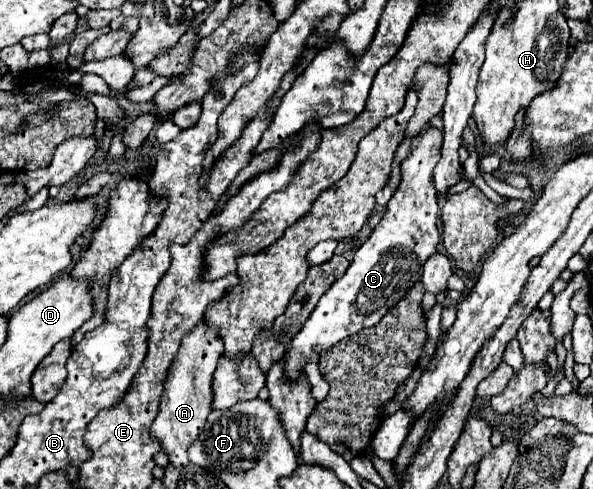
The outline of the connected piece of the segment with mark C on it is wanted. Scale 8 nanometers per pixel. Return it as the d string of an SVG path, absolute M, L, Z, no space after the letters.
M429 124L423 134L413 138L409 156L401 162L401 184L389 200L383 220L355 252L347 272L331 284L301 332L291 340L291 346L285 352L283 372L287 382L295 382L305 374L305 366L313 354L323 356L341 340L363 328L375 326L409 292L409 288L421 280L423 264L437 252L439 244L439 204L431 174L441 158L441 142L443 130L435 124Z

